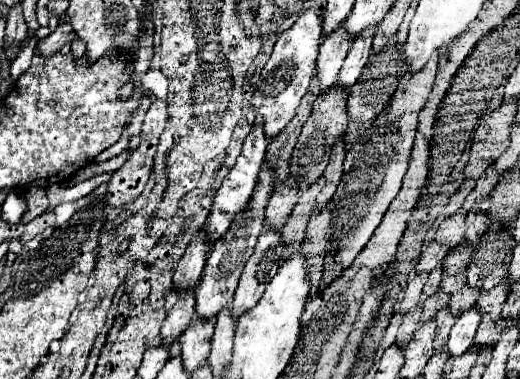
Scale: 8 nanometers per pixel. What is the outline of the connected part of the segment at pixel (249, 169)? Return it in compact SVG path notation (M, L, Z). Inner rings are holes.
M257 123L257 125L253 125L251 133L243 141L243 149L241 149L241 155L237 157L237 163L233 165L233 169L229 171L229 175L225 177L223 185L219 187L219 191L215 195L215 201L213 201L213 207L211 207L207 225L205 225L205 231L207 231L211 241L217 241L229 229L233 217L247 207L247 203L249 203L249 199L257 187L257 175L259 175L259 167L265 159L265 147L267 147L265 131L261 131L261 123Z

